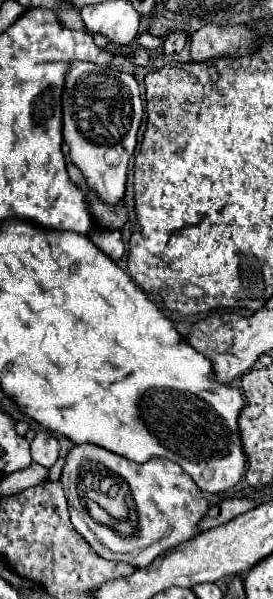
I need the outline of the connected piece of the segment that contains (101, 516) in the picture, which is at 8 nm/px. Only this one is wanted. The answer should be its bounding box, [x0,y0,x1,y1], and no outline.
[61,444,207,568]

